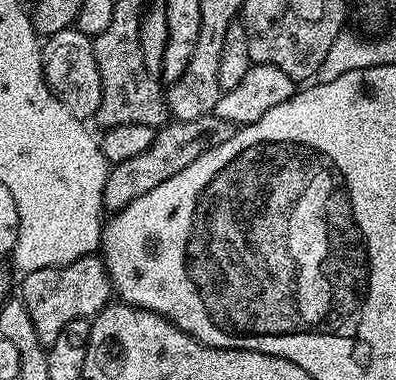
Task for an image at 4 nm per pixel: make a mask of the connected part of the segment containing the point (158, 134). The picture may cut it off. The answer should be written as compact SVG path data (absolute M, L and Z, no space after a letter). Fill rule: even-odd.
M213 113L183 123L167 122L155 130L152 145L148 145L144 153L136 153L136 157L128 157L128 161L120 161L111 166L108 181L104 185L103 208L113 213L125 207L136 197L156 189L160 181L168 181L168 177L187 167L193 159L200 157L200 153L228 141L228 137L232 137L235 130L235 124L224 121Z

